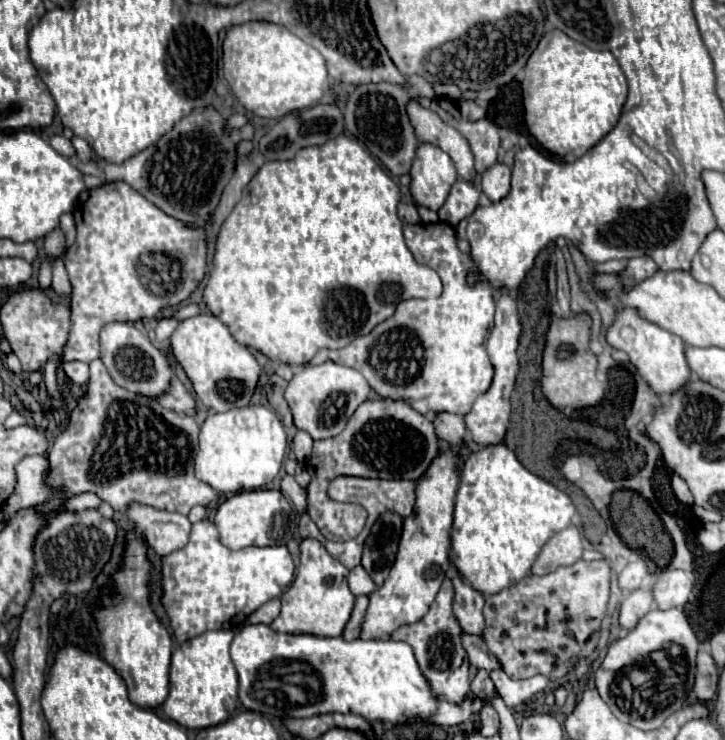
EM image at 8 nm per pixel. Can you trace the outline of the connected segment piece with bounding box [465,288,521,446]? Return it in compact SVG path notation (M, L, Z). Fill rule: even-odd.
M499 288L497 310L495 310L495 326L493 326L491 336L487 340L487 352L489 352L489 358L491 358L491 364L493 364L493 370L495 370L493 384L489 386L487 392L483 392L475 400L471 412L465 416L465 424L467 424L469 432L471 432L471 438L481 446L503 442L505 430L509 426L509 414L511 414L509 396L513 392L515 376L517 376L517 370L519 370L517 352L515 352L519 332L521 332L521 326L519 326L519 318L517 318L517 302L513 298L513 292L509 288Z

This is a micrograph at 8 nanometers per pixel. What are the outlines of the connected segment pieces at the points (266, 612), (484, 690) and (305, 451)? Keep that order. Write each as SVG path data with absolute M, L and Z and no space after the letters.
M273 598L269 602L265 602L259 610L255 610L249 618L247 618L247 624L271 624L277 616L279 616L279 610L281 610L281 602L279 598Z
M479 670L479 674L475 676L475 680L471 682L471 692L477 696L477 698L487 698L495 692L495 686L489 678L489 670Z
M297 432L293 438L293 452L297 456L299 462L305 462L311 456L311 448L313 448L313 440L307 432Z

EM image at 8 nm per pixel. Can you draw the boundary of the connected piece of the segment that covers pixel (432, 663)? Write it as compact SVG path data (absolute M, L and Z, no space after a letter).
M443 580L441 590L431 604L429 612L417 622L409 624L405 628L397 628L397 632L391 634L393 640L405 640L417 658L417 664L423 672L423 676L429 680L429 686L433 688L433 696L443 698L451 704L461 704L469 694L469 660L467 652L461 646L461 626L453 618L451 612L453 606L453 584L451 580Z

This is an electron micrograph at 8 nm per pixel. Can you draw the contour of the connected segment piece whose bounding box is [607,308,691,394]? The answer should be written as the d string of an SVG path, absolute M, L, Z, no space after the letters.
M621 308L617 312L617 318L613 326L607 332L607 342L629 354L631 364L637 368L641 378L649 384L649 388L655 394L673 394L677 388L683 388L691 380L691 370L685 360L685 344L679 336L659 328L653 322L643 320L637 310L633 308Z

